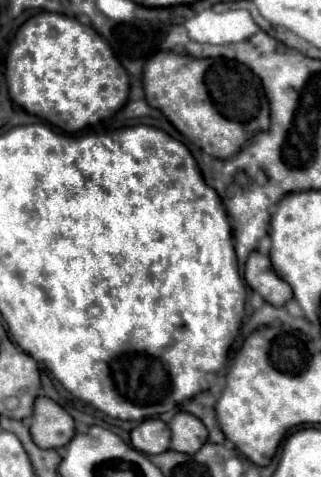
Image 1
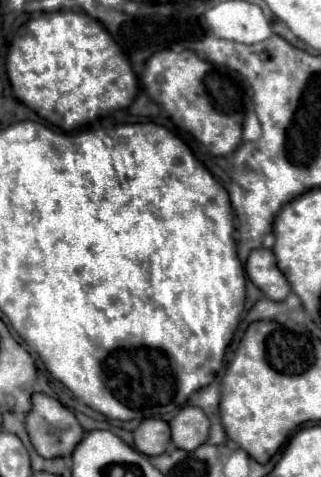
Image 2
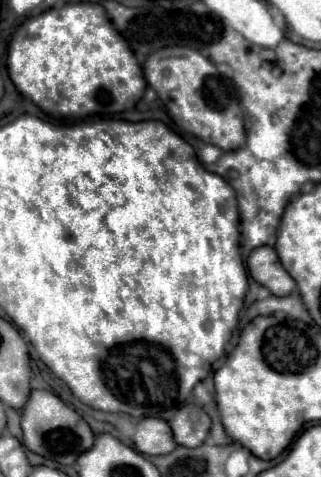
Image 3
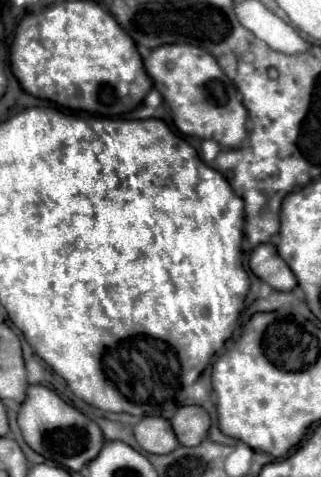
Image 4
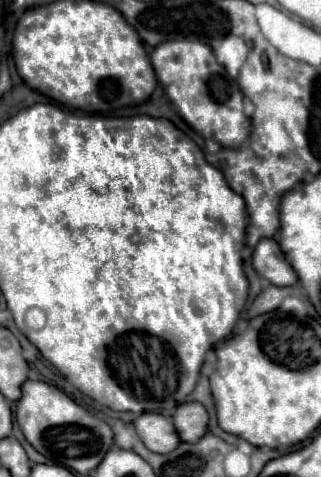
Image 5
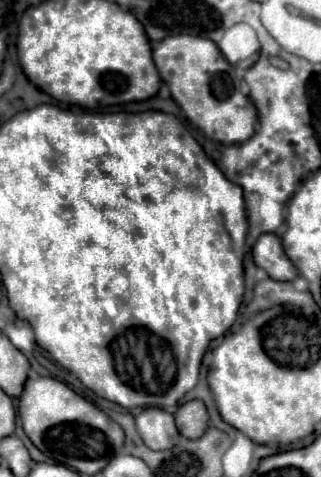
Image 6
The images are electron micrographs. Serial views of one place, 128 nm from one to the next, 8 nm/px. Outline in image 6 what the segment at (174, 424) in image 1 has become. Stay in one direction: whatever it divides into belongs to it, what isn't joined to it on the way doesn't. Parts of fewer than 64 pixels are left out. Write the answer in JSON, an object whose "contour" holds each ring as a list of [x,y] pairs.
{"contour":[[[190,400],[178,408],[176,426],[182,436],[186,438],[200,438],[208,426],[208,412],[204,402]]]}

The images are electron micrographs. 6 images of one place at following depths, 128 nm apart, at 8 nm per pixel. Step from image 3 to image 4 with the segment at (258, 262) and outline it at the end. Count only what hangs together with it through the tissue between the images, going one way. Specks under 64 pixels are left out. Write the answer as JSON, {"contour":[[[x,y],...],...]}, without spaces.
{"contour":[[[266,242],[252,250],[250,254],[250,270],[264,282],[268,282],[274,290],[292,290],[296,288],[296,276],[288,268],[288,264],[278,256],[274,244]]]}

